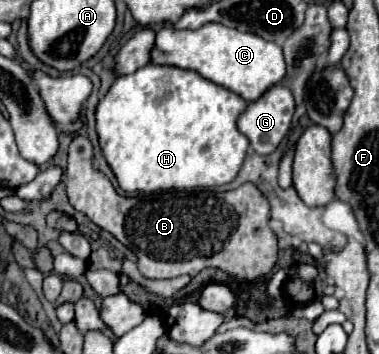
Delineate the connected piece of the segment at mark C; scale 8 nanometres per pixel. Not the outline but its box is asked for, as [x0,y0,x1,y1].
[151,23,285,101]

